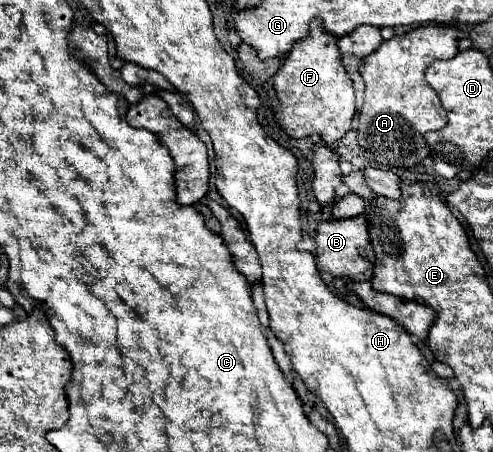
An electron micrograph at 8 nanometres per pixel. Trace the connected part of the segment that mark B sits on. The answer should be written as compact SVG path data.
M344 219L344 221L322 221L316 227L314 233L316 241L316 267L318 271L330 273L334 277L350 277L356 281L370 281L372 279L372 261L364 259L358 251L358 247L364 247L368 243L368 231L366 231L366 219Z

